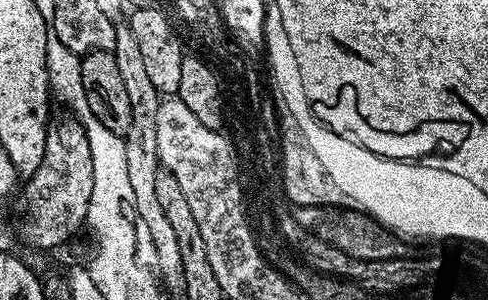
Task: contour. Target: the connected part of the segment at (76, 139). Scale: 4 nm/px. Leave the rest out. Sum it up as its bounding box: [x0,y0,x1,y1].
[17,115,92,249]

